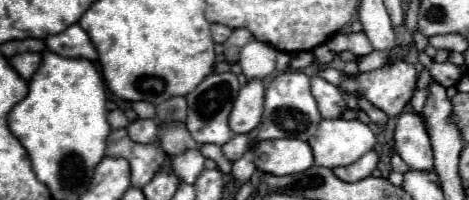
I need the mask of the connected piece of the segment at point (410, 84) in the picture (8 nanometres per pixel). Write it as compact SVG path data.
M397 60L397 62L391 62L391 64L385 64L377 70L371 70L371 72L359 72L355 76L351 74L341 74L341 86L339 90L345 92L345 94L351 94L351 96L359 96L359 98L365 98L369 100L375 108L383 110L389 118L393 116L399 116L405 106L409 104L413 92L415 92L415 84L417 84L417 70L413 64L409 62L403 62L403 60Z

